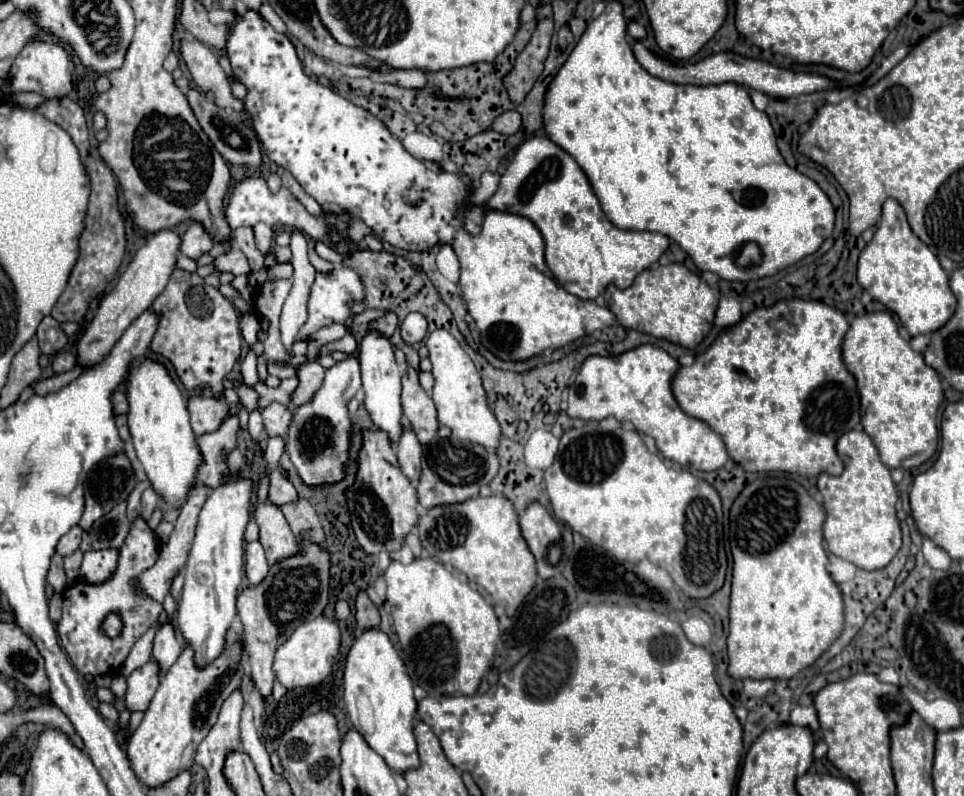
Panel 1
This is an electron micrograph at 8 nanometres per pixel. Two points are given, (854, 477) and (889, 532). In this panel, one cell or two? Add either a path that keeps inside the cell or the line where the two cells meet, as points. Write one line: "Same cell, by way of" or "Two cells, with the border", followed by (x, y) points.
Same cell, by way of (860, 480), (866, 492), (867, 506)

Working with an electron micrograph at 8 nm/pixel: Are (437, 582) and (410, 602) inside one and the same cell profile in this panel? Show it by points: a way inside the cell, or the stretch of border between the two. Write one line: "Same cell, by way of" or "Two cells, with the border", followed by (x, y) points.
Same cell, by way of (426, 594)

